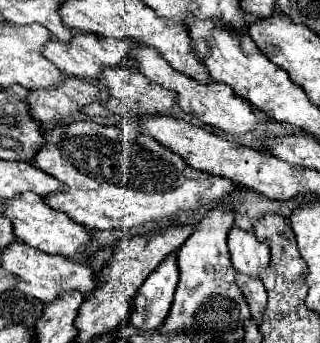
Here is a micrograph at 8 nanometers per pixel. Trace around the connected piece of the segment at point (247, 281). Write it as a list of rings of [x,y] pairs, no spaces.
[[[238,273],[238,285],[242,285],[242,291],[246,293],[246,301],[252,309],[252,319],[256,323],[262,323],[262,313],[266,309],[266,289],[260,281],[254,281],[250,277],[242,277]]]

